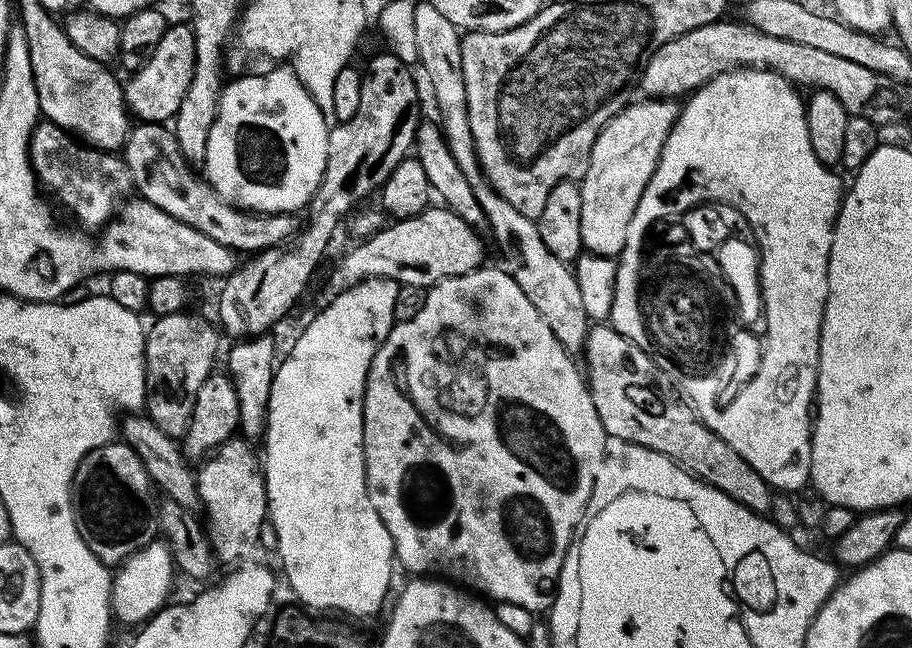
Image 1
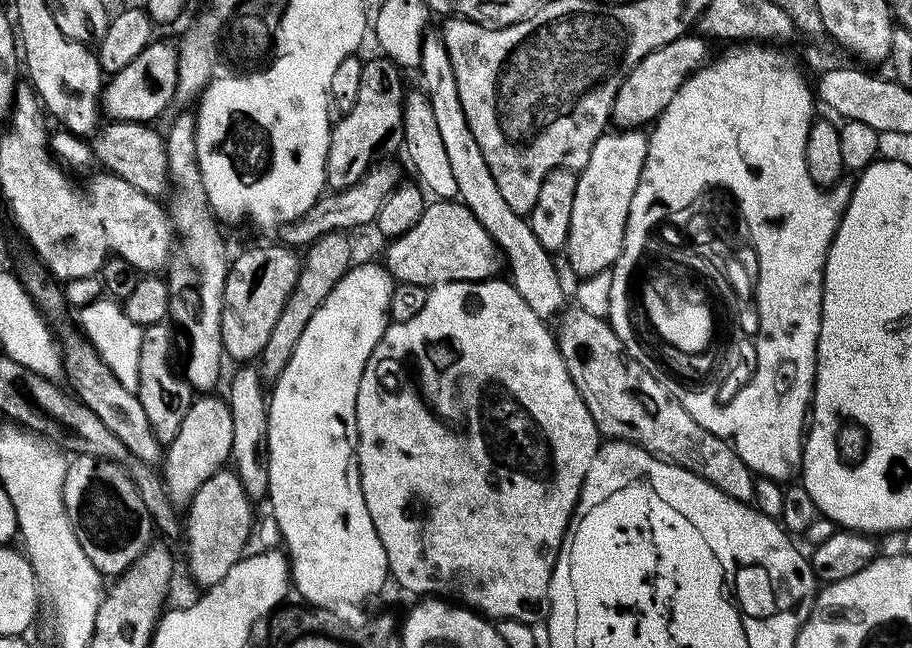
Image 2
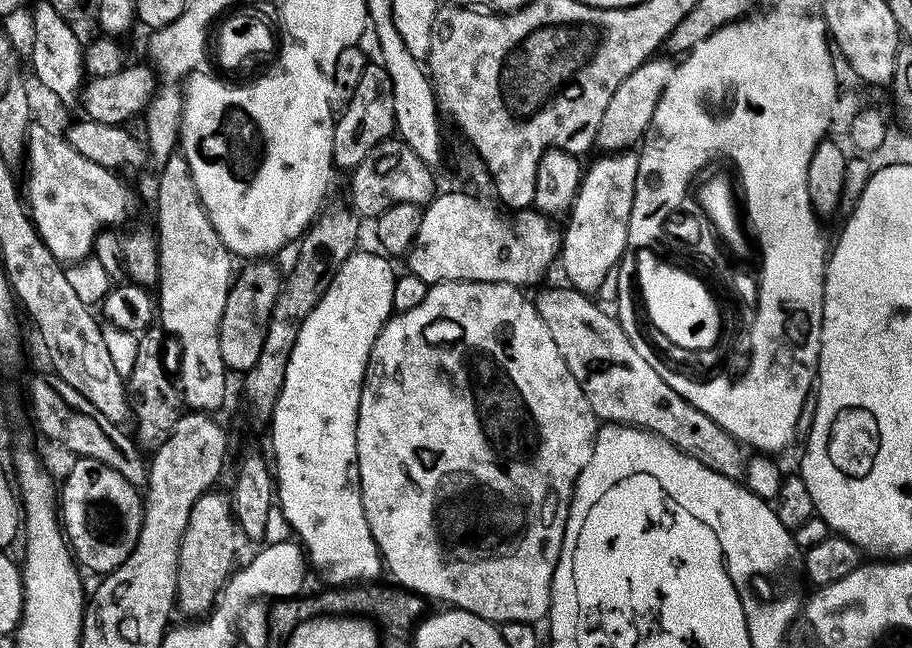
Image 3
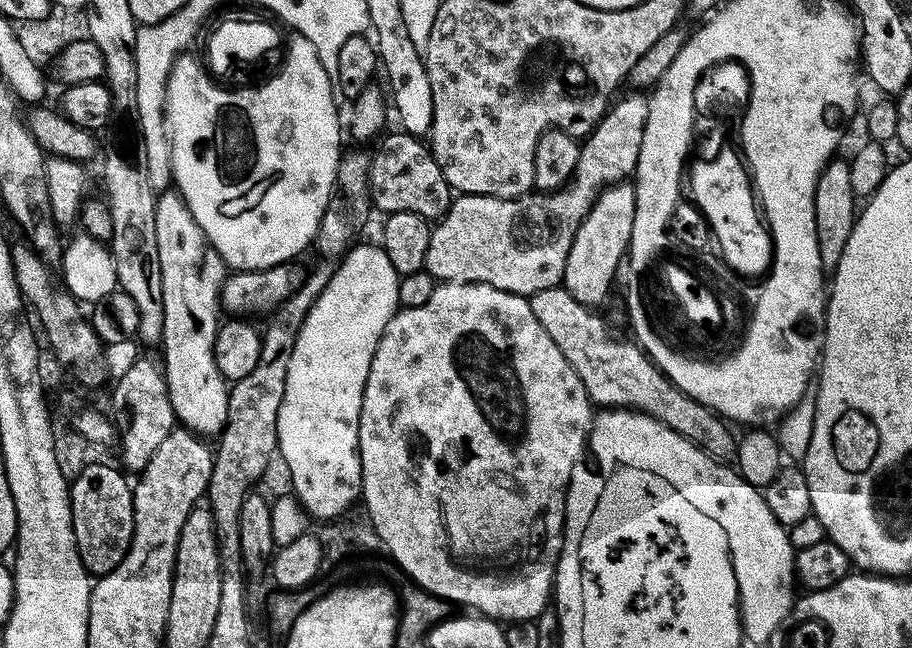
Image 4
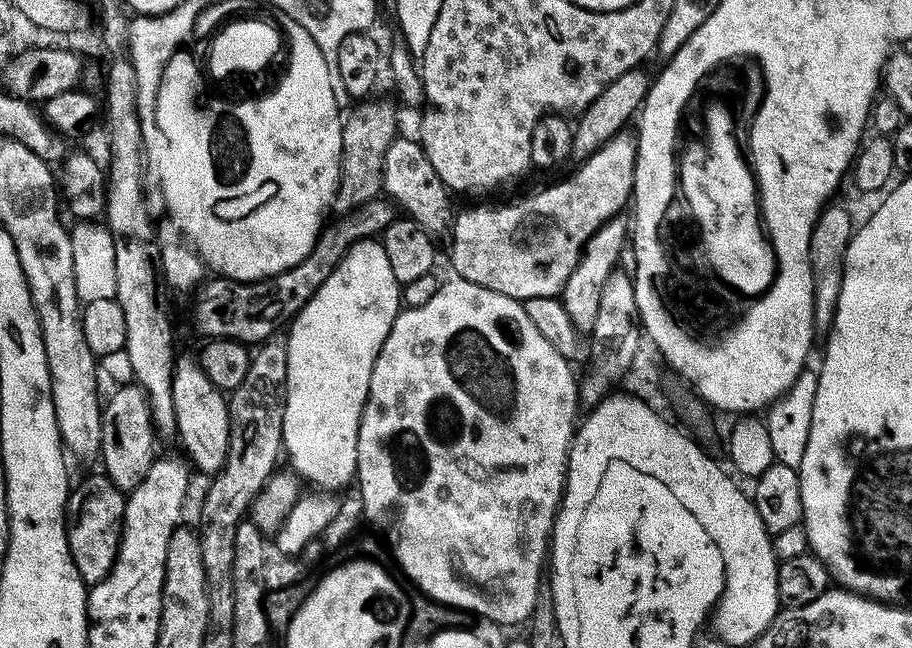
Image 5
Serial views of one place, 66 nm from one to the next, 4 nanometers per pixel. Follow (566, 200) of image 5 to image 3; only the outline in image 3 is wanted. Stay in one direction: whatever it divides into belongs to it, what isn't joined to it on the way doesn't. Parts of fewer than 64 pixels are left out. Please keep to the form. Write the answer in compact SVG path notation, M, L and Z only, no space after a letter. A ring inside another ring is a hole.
M653 58L642 66L635 68L626 78L622 78L622 86L614 90L606 105L606 114L602 114L602 122L598 122L598 134L595 147L604 154L615 154L632 150L643 141L650 122L654 118L654 110L658 106L658 98L662 98L662 90L666 90L666 82L670 82L673 61L668 58ZM444 192L432 197L428 201L426 207L423 209L424 217L422 218L422 226L418 226L418 234L416 240L412 244L412 249L406 254L407 271L413 272L418 278L422 278L422 282L426 282L429 286L433 284L442 284L449 280L471 280L474 284L515 284L517 286L525 286L524 284L536 284L548 272L548 267L554 264L554 261L560 254L560 241L562 239L562 232L559 227L555 228L555 223L550 222L549 217L545 216L543 212L535 210L528 210L523 213L524 216L517 222L516 228L511 228L502 217L496 216L496 212L492 208L487 208L480 200L475 200L472 196L467 196L464 192Z

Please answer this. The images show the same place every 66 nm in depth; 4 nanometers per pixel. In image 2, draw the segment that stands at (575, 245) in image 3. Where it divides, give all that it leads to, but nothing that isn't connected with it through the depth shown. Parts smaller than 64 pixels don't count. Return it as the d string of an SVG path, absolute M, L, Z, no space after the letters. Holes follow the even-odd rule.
M644 130L605 131L598 142L594 142L594 150L590 150L590 162L579 169L566 245L568 264L577 272L577 277L609 271L624 249L630 198L634 198L634 190L638 190L638 178L646 162L648 138L649 133Z

